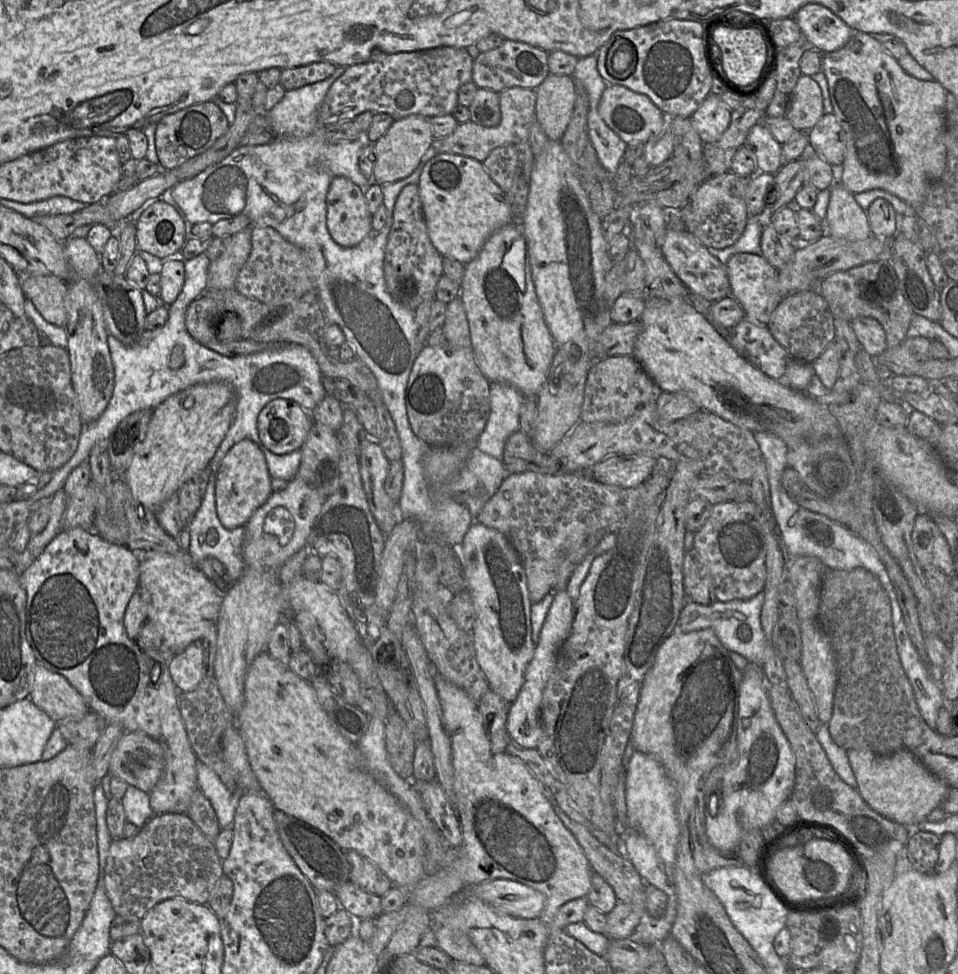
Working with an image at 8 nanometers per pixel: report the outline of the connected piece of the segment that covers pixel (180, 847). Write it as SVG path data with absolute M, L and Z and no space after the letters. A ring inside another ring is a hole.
M185 813L154 814L150 820L142 828L139 829L139 832L135 837L131 839L112 839L105 865L104 883L106 894L116 915L136 917L138 919L142 919L145 914L156 904L170 898L179 897L191 902L207 904L214 886L216 885L217 881L224 875L222 870L222 861L223 860L218 856L216 852L214 843L202 833L202 831Z

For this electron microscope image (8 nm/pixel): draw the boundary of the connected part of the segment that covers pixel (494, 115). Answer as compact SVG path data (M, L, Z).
M478 88L471 104L468 106L470 120L486 127L495 127L501 121L499 93Z

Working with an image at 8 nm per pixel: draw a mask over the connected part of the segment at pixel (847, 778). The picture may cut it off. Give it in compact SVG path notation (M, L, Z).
M822 724L815 734L838 776L849 786L857 789L858 783L852 771L847 751L832 740L828 724Z

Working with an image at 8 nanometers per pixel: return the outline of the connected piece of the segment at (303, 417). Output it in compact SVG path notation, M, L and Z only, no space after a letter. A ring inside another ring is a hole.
M287 399L268 402L257 418L260 441L271 452L283 455L301 449L313 425L313 417Z

